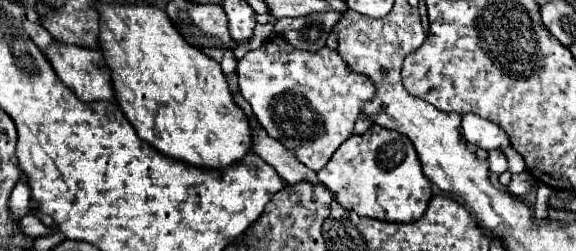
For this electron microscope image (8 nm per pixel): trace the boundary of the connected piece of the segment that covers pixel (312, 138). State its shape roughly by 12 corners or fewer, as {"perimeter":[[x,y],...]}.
{"perimeter":[[282,35],[238,61],[264,131],[314,171],[372,79]]}

